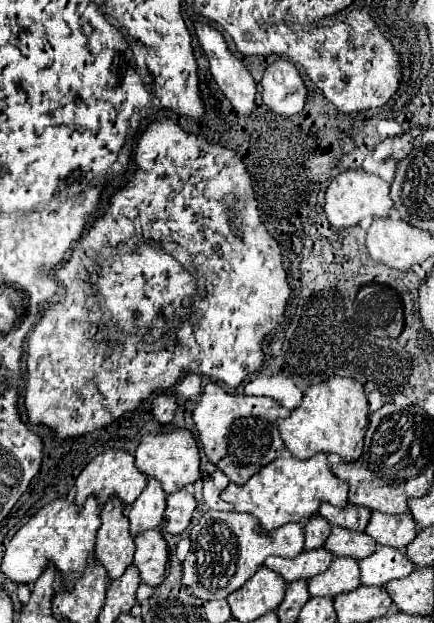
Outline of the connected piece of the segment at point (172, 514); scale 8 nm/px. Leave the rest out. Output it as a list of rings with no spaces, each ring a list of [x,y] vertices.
[[[182,489],[182,493],[170,495],[166,503],[166,531],[172,535],[184,533],[192,521],[192,513],[196,507],[192,493],[188,489]]]

